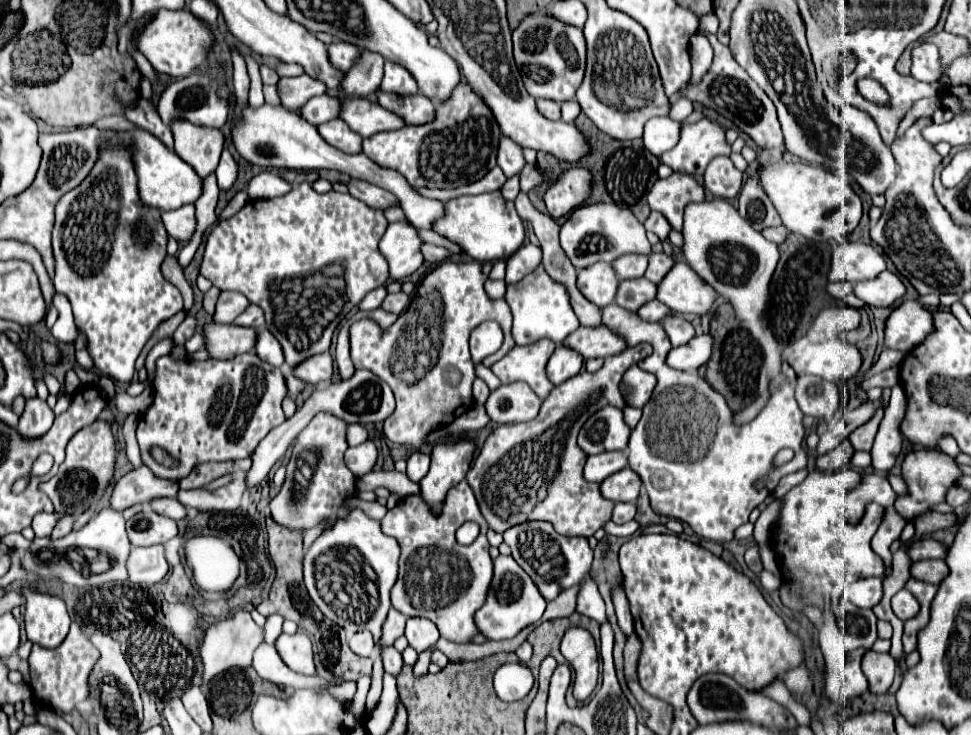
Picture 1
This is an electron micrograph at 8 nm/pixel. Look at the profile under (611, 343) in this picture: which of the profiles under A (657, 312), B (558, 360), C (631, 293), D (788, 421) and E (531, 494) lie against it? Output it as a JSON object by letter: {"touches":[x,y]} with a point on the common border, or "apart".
{"A":"apart","B":{"touches":[575,350]},"C":"apart","D":{"touches":[616,333]},"E":{"touches":[616,354]}}

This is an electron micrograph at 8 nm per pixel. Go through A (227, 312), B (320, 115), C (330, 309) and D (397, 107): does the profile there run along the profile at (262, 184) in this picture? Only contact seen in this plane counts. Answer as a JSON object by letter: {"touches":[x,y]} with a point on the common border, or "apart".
{"A":"apart","B":"apart","C":{"touches":[272,197]},"D":"apart"}

